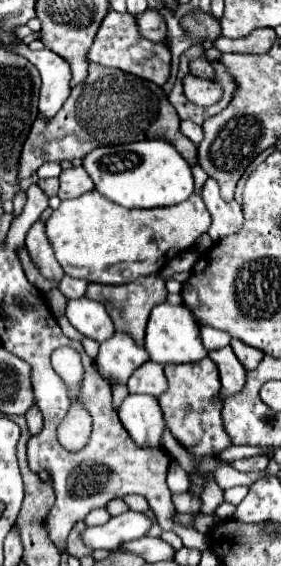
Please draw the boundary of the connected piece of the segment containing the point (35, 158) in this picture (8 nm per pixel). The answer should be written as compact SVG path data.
M97 63L89 65L89 77L71 89L69 99L65 101L65 105L61 107L61 111L51 119L45 121L43 117L39 117L29 135L27 141L23 143L23 151L21 151L21 159L19 159L19 179L31 177L43 163L47 161L75 161L75 159L83 159L83 155L91 153L95 147L105 147L105 145L119 145L119 143L131 143L131 141L141 141L141 139L165 139L171 145L175 145L175 149L191 163L197 165L197 145L193 145L179 129L179 115L175 111L175 107L169 103L167 95L163 93L163 89L151 81L139 79L135 75L129 75L125 71L119 69L109 69L109 67L101 67Z

